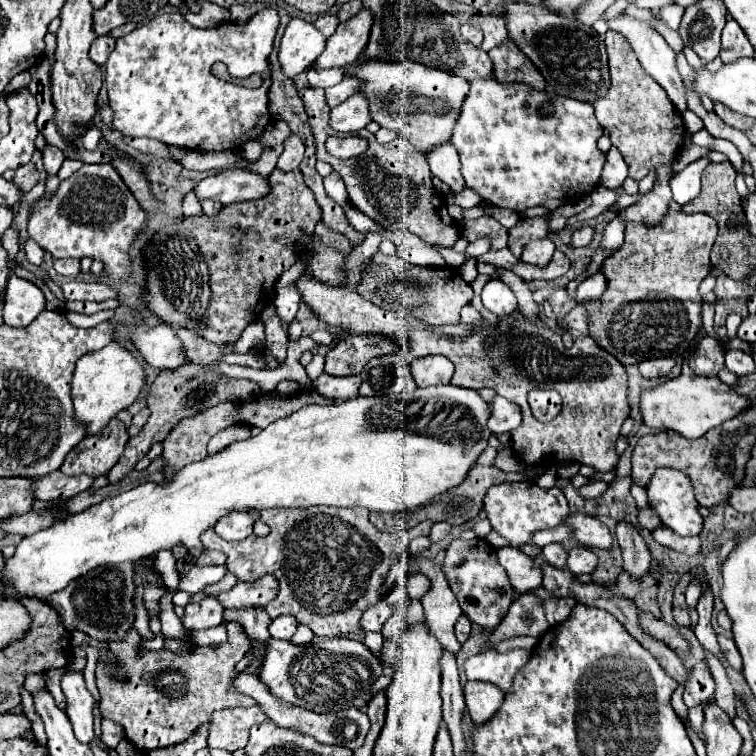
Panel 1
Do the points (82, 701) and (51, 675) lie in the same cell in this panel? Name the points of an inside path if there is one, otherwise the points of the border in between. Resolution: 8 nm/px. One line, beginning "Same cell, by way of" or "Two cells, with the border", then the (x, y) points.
Two cells, with the border (66, 712), (67, 699), (63, 694), (63, 690), (61, 690), (61, 680), (63, 679), (63, 676), (65, 676), (65, 672), (67, 672), (67, 670)

